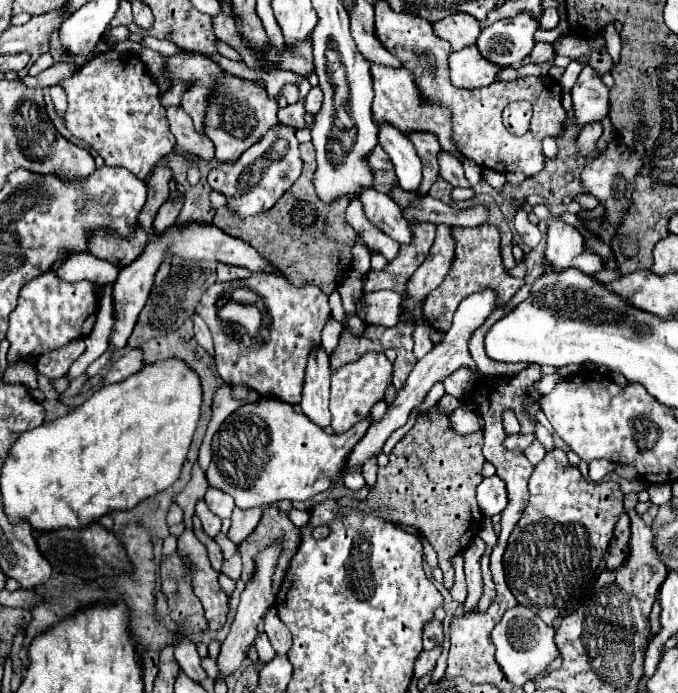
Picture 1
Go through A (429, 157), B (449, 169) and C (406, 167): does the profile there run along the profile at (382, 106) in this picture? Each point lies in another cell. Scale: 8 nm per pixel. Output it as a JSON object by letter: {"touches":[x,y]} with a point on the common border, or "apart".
{"A":{"touches":[431,133]},"B":{"touches":[451,155]},"C":{"touches":[393,127]}}

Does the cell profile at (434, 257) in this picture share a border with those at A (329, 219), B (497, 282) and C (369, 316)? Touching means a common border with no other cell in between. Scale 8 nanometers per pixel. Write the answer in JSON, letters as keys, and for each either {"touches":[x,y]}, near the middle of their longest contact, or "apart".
{"A":"apart","B":{"touches":[452,258]},"C":{"touches":[403,307]}}

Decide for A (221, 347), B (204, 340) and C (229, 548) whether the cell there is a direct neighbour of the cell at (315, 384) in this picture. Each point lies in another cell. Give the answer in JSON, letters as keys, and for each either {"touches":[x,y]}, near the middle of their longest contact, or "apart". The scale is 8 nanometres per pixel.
{"A":{"touches":[304,370]},"B":"apart","C":"apart"}

